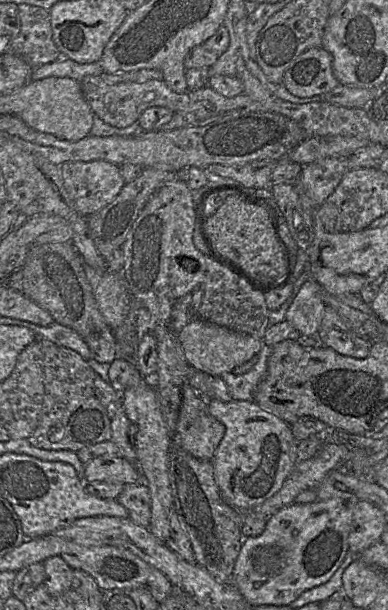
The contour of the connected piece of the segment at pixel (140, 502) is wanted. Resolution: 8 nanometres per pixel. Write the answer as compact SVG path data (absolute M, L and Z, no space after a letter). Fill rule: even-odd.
M140 483L127 484L116 499L128 511L135 524L147 527L151 516L151 499L147 486Z

